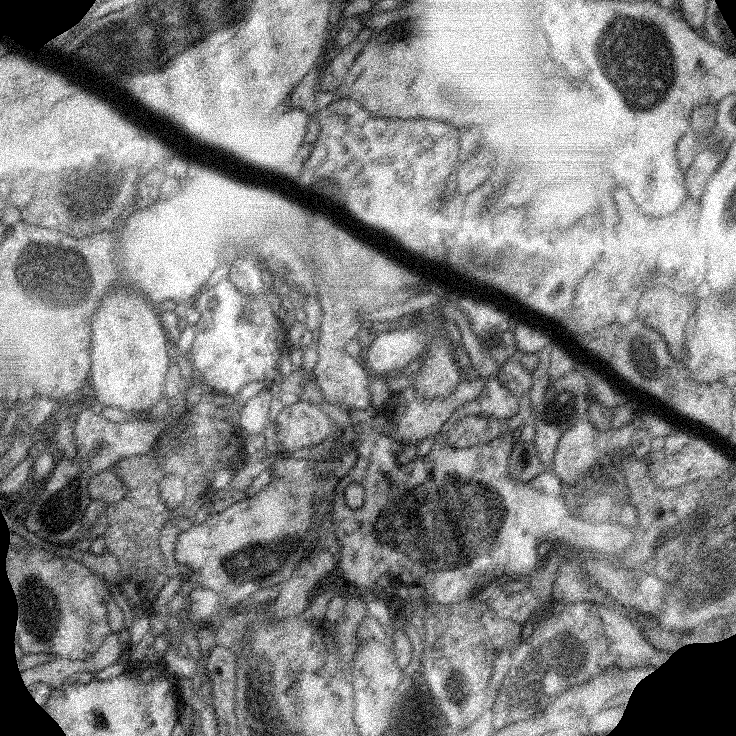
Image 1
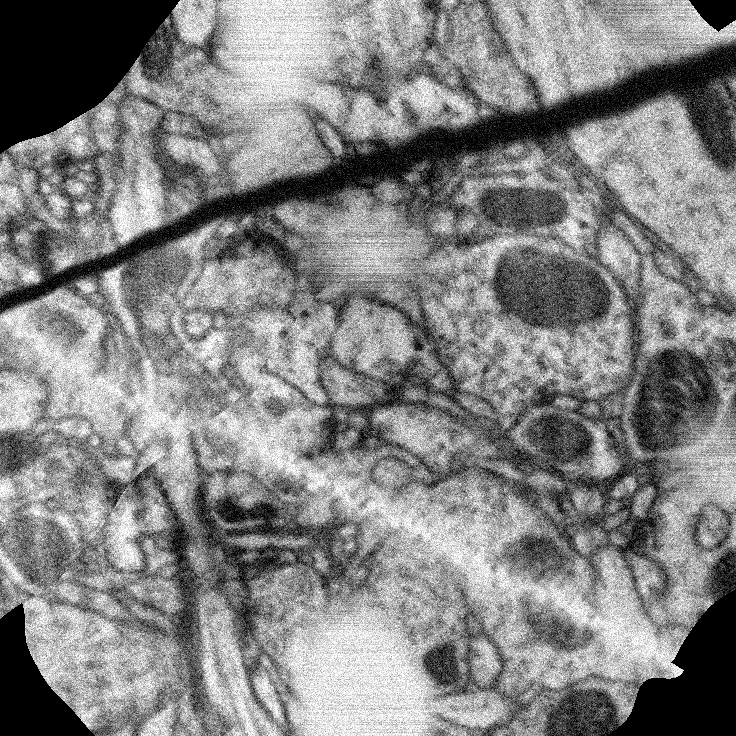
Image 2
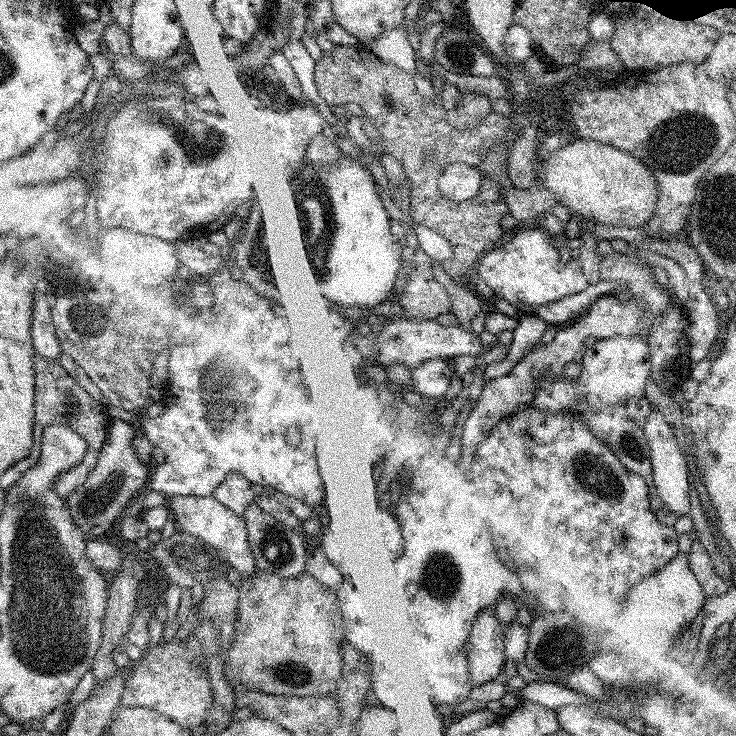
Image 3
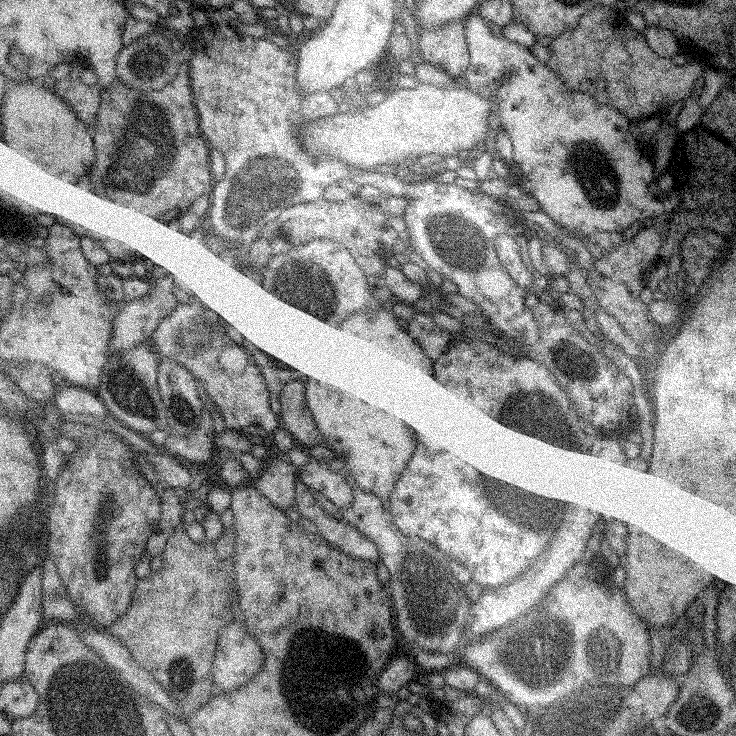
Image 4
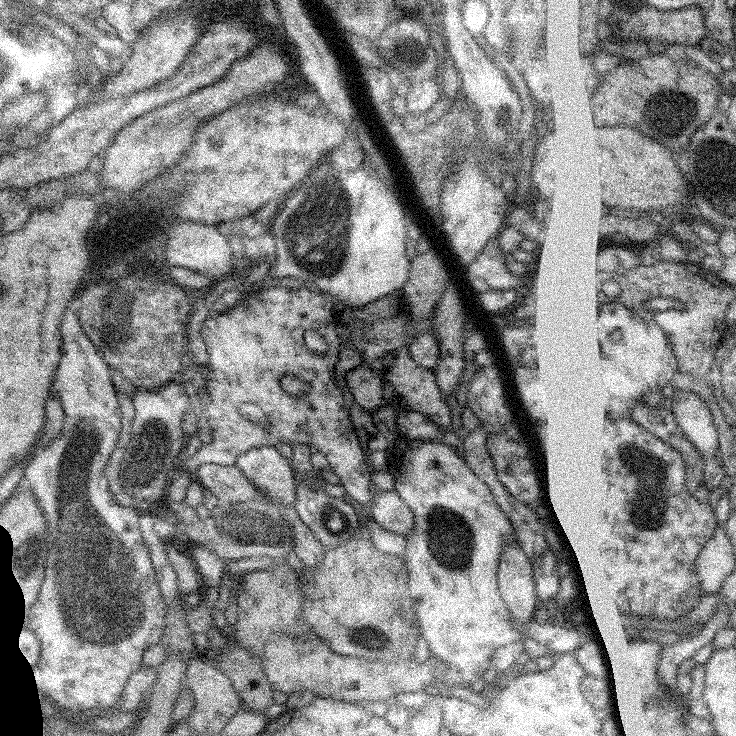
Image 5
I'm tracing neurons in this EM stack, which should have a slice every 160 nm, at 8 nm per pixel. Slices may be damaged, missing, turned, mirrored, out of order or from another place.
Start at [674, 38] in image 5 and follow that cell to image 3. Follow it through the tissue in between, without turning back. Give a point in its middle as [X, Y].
[652, 41]

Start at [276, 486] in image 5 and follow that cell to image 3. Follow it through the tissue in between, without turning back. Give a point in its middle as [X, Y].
[236, 492]

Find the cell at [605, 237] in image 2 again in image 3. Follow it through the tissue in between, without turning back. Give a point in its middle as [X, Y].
[671, 479]

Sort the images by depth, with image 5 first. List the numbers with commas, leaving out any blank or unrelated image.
5, 3, 1, 2, 4

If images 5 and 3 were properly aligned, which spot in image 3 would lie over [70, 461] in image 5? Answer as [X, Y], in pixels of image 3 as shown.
[40, 478]

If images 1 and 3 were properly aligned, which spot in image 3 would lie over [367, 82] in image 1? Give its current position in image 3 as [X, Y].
[668, 575]

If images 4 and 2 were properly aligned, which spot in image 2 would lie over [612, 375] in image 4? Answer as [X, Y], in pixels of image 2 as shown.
[561, 188]

